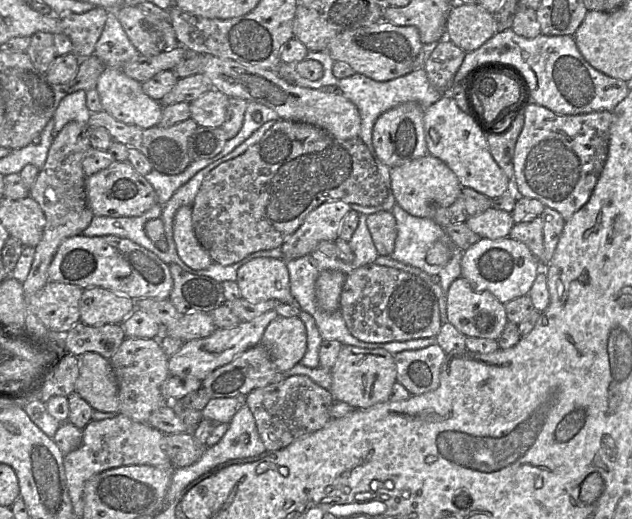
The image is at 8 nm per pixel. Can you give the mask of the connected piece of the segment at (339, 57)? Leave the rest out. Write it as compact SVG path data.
M386 20L345 31L336 35L328 44L326 51L334 61L346 62L355 73L365 75L375 81L388 81L406 75L418 68L423 68L427 58L427 49L432 46L425 46L421 40L416 27L397 26Z

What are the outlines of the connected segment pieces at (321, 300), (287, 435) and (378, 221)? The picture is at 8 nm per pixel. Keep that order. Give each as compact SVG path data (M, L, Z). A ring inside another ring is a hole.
M324 270L315 284L315 295L319 306L327 311L340 310L340 298L347 275L339 270Z
M295 375L251 391L244 402L253 414L265 451L275 452L323 429L331 421L330 409L335 400L328 390L309 377Z
M380 211L367 216L366 224L379 255L390 256L397 237L396 219L391 211Z

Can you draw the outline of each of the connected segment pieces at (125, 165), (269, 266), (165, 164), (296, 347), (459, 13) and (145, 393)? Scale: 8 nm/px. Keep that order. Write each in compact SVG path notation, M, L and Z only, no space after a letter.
M114 162L86 178L86 194L89 208L95 216L140 216L157 204L156 193L146 178L128 162Z
M255 258L237 272L242 298L250 303L275 300L296 304L290 290L290 275L284 259Z
M102 110L90 115L88 126L106 129L114 141L120 142L128 148L135 148L144 154L152 164L154 170L162 174L175 175L183 172L191 162L188 154L188 140L198 127L198 124L189 118L169 128L156 125L148 129L143 129L125 124Z
M278 316L265 330L261 343L270 353L279 373L300 363L307 349L307 331L299 316Z
M453 3L446 22L446 38L465 52L478 49L498 31L494 15L478 6Z
M125 338L110 359L118 385L119 413L132 420L148 423L157 409L170 404L161 393L162 384L170 376L168 359L157 338Z

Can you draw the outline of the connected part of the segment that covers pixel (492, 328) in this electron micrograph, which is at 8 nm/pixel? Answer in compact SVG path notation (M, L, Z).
M462 276L448 289L446 310L448 322L466 337L497 340L508 322L504 304L488 291L476 291Z

